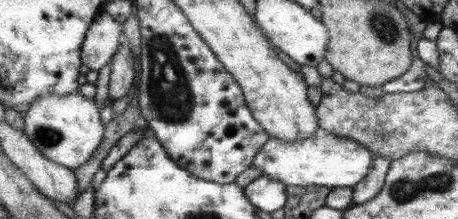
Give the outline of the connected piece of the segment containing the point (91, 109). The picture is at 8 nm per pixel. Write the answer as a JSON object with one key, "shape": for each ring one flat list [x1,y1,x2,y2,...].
{"shape":[[78,90,63,94,63,96,39,94,35,96,35,100,29,104,29,108,22,116,22,132,27,136,29,142,47,160,71,171,86,164,87,158,99,146,104,132,104,125,99,119,99,111,95,107,95,102,82,96]]}

